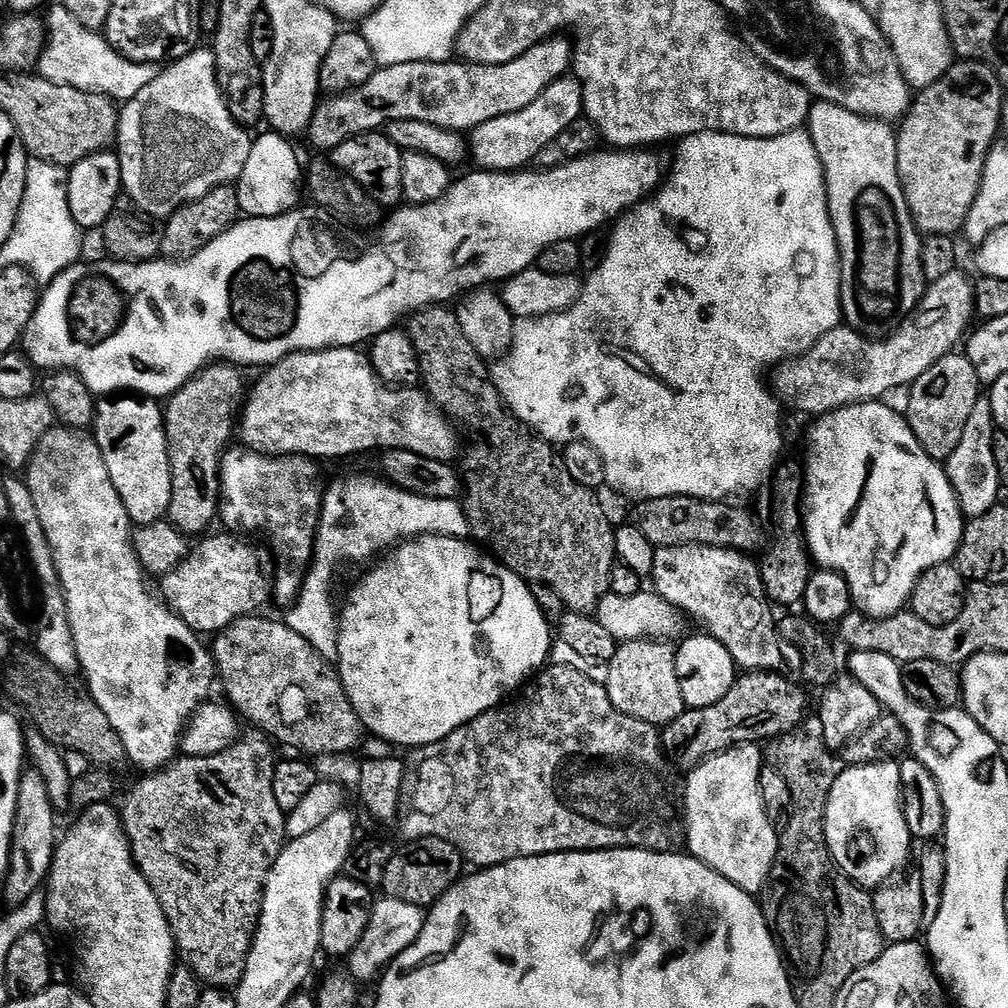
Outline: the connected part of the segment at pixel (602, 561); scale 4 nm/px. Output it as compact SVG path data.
M517 419L488 420L488 424L492 424L492 428L488 428L487 434L483 436L488 441L491 441L488 448L473 452L472 456L467 453L462 456L462 464L464 465L464 468L462 467L462 507L468 519L468 531L471 539L477 545L487 549L504 567L509 568L514 574L521 576L523 580L527 580L529 585L537 586L536 584L545 584L565 604L566 607L564 608L568 612L595 613L600 600L610 592L608 579L612 576L612 564L614 565L614 549L616 546L614 524L608 521L608 516L604 513L603 506L596 501L597 493L593 489L572 480L563 459L557 453L556 456L552 453L555 452L553 445L549 444L546 440L540 439L539 436L531 431L525 430Z

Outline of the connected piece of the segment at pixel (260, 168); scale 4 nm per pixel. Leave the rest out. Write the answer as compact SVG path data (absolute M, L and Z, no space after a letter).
M268 130L265 133L253 139L250 158L246 158L246 166L234 188L239 211L249 218L274 218L291 212L300 202L300 188L302 192L302 164L300 168L300 160L292 149L293 141L278 132Z

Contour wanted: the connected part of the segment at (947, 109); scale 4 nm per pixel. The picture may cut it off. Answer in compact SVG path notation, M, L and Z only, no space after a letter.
M961 59L953 63L944 79L934 82L929 88L919 89L907 115L899 121L896 145L900 185L906 194L912 221L925 237L952 236L963 229L970 214L970 206L974 206L974 198L980 189L984 163L998 140L996 131L1000 128L1004 92L1005 85L1001 84L989 64L980 60Z

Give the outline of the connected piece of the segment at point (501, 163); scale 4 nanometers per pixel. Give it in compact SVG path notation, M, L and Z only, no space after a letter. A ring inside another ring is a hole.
M561 78L546 86L526 110L518 110L514 114L506 114L502 118L494 118L490 122L482 122L482 126L473 128L470 133L470 156L477 160L481 169L490 172L515 172L529 167L528 164L539 157L540 151L550 146L571 124L581 119L584 111L584 89L579 80L575 78Z

